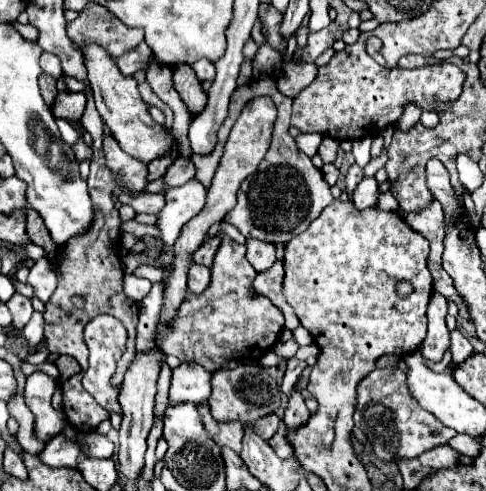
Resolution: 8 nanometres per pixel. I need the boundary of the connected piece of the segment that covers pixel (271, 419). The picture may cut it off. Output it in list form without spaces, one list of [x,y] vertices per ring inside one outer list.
[[[271,413],[271,415],[257,419],[253,423],[253,427],[255,427],[255,433],[259,433],[263,439],[271,439],[275,435],[275,431],[279,429],[279,423],[281,423],[281,419],[275,413]]]

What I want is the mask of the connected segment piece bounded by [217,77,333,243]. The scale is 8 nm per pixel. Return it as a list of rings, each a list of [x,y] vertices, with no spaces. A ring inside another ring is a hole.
[[[273,77],[253,79],[233,91],[229,113],[217,133],[217,141],[227,143],[231,127],[237,121],[243,105],[249,103],[249,99],[255,99],[261,95],[271,97],[279,111],[275,129],[273,129],[273,143],[269,147],[267,157],[259,163],[259,169],[241,183],[237,193],[237,205],[225,215],[225,221],[237,227],[245,237],[253,237],[253,239],[261,239],[269,243],[287,243],[291,237],[303,233],[311,225],[311,221],[315,221],[321,215],[321,211],[333,201],[333,195],[321,171],[311,163],[307,155],[303,155],[297,149],[295,139],[287,133],[289,117],[291,117],[291,99],[277,89],[277,83]]]

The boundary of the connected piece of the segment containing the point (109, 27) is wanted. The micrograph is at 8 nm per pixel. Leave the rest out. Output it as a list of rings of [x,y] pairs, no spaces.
[[[97,3],[87,5],[75,21],[67,23],[67,35],[73,43],[99,41],[115,59],[143,41],[141,29],[127,27]]]

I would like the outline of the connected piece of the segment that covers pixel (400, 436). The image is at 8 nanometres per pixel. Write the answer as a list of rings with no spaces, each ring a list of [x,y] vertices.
[[[377,367],[359,381],[353,419],[355,427],[367,435],[375,455],[383,461],[395,461],[397,457],[413,459],[435,445],[447,443],[455,435],[455,431],[445,427],[437,417],[415,405],[415,399],[411,399],[407,391],[405,373],[397,367]]]

